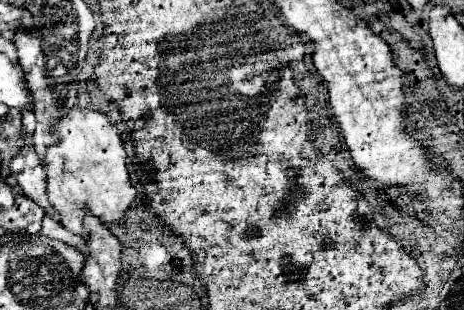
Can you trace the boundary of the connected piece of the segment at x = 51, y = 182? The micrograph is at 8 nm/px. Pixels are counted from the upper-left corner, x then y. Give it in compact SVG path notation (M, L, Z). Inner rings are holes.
M74 107L66 117L54 121L50 131L58 137L58 143L46 147L44 153L46 193L60 215L60 223L68 231L86 237L82 227L86 211L100 217L104 225L122 221L124 211L136 199L136 189L126 171L126 151L118 129L100 111Z

